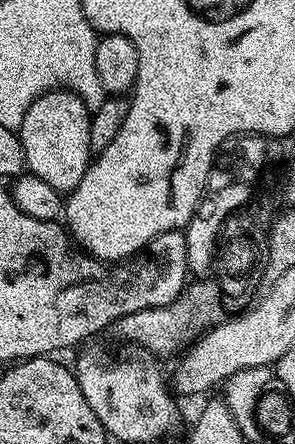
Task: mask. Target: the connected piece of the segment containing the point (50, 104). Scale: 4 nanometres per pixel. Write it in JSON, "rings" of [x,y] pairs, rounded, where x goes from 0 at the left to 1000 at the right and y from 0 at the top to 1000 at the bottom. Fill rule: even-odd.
{"rings":[[[180,203],[142,214],[88,248],[61,304],[75,320],[81,363],[98,390],[142,410],[169,410],[183,428],[210,437],[241,435],[278,410],[315,349],[305,320],[312,264],[285,223],[241,203]]]}

